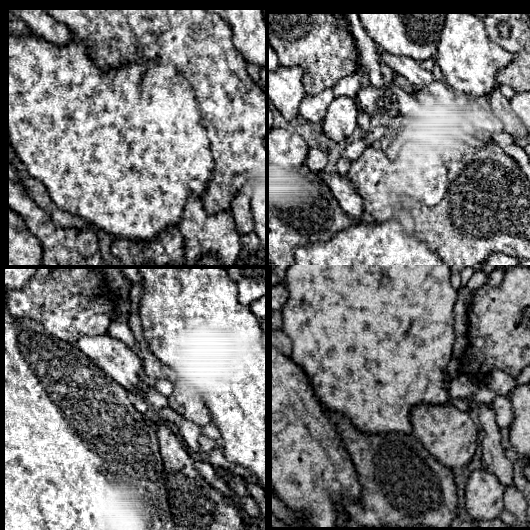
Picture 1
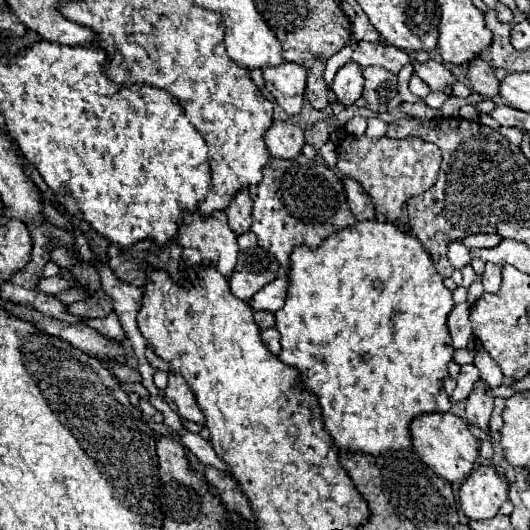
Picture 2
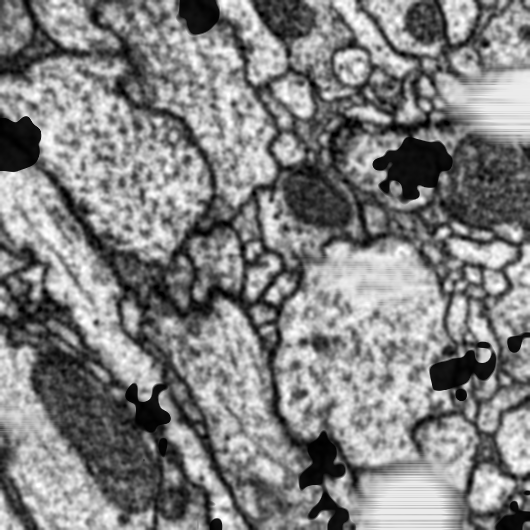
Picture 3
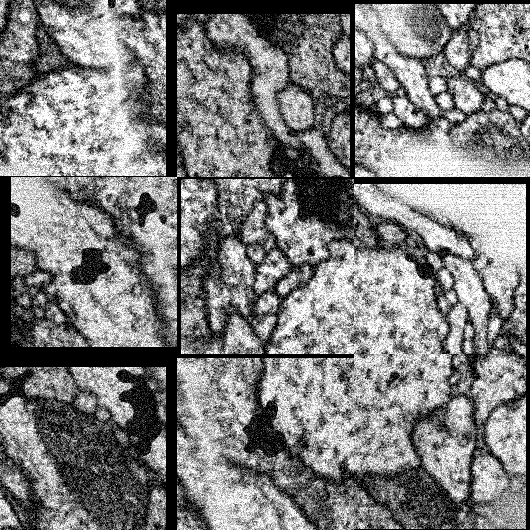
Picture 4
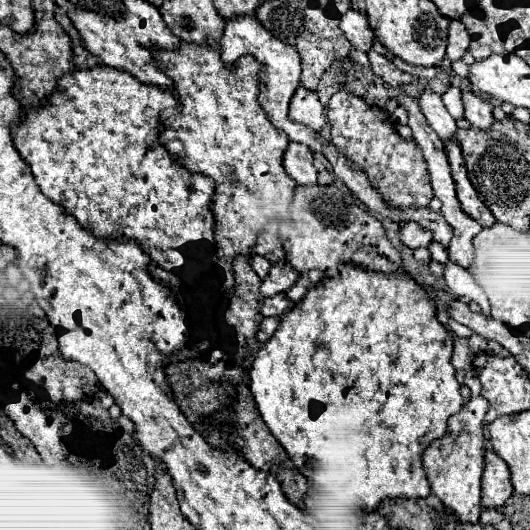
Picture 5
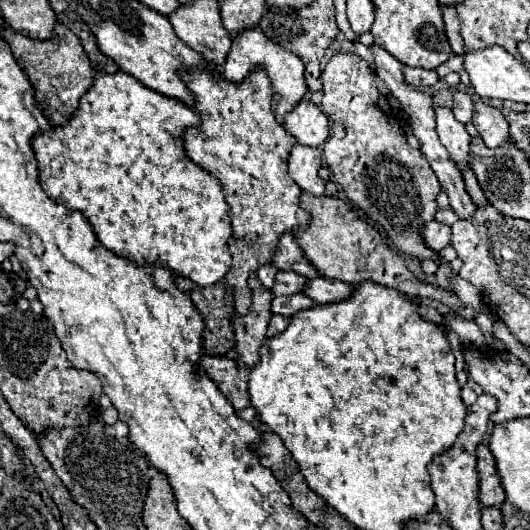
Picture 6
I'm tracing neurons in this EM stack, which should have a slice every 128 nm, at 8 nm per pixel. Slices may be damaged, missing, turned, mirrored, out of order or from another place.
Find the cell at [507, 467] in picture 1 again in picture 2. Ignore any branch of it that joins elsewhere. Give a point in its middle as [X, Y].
[480, 405]

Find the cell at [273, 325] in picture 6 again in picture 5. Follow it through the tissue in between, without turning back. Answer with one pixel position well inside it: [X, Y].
[269, 327]

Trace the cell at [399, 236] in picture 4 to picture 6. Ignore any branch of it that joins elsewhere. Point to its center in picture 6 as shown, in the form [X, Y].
[437, 235]

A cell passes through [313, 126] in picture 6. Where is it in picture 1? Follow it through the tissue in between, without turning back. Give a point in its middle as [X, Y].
[285, 88]

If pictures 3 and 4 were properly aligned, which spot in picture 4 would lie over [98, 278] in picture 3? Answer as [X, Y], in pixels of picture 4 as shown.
[110, 278]

